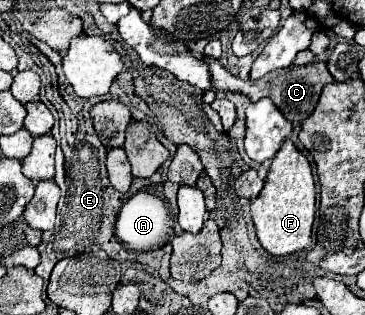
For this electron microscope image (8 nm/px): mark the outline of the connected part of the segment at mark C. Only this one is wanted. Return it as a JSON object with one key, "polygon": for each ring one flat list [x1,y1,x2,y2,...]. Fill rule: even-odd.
{"polygon":[[203,57,203,61,209,65,211,85,217,89,217,97,223,97,227,91,249,95,251,101,259,101,261,97,271,97,271,99,275,101,275,105,281,109,281,113,283,113,291,123,303,123,303,121,313,113,313,109,315,109,315,105,317,105,317,99,319,99,319,95,321,95,323,85,335,81,323,61,315,61,315,63,305,65,305,67,291,65,291,67,287,67,287,69,273,71,273,73,265,75,265,77,259,79,259,81,233,77,217,59]]}

